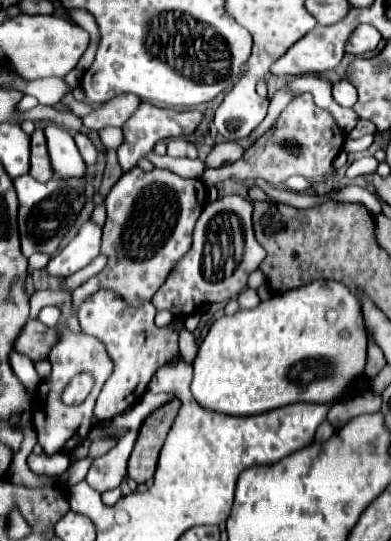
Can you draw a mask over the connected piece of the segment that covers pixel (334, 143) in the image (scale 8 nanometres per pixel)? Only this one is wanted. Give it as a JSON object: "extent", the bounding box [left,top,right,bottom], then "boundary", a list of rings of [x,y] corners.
{"extent":[202,93,346,187],"boundary":[[[302,93],[290,105],[286,105],[278,121],[262,137],[258,137],[250,149],[246,149],[242,159],[238,159],[230,167],[206,169],[202,179],[206,185],[216,185],[218,181],[224,181],[230,177],[236,177],[240,181],[264,179],[276,187],[282,187],[284,181],[292,175],[318,179],[318,177],[324,177],[332,169],[332,161],[340,153],[344,145],[344,137],[346,137],[344,131],[338,129],[332,115],[316,107],[310,93]]]}

